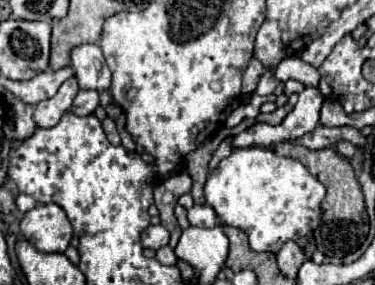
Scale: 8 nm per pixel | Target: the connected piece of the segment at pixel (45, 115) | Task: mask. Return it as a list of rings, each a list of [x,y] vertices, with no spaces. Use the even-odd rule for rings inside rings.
[[[70,78],[66,80],[58,94],[36,104],[34,108],[34,122],[40,126],[40,128],[50,128],[50,126],[56,126],[58,124],[58,118],[62,118],[62,114],[72,106],[72,100],[74,96],[78,94],[78,82],[76,78]]]

